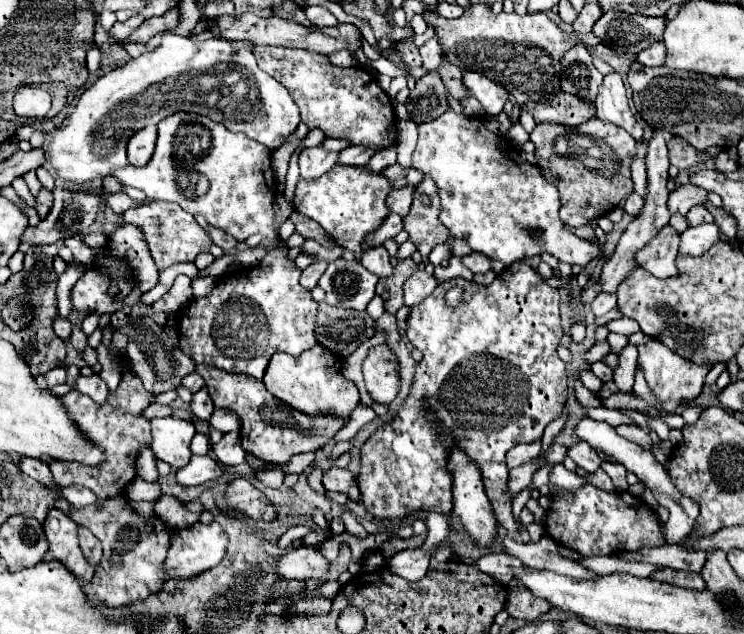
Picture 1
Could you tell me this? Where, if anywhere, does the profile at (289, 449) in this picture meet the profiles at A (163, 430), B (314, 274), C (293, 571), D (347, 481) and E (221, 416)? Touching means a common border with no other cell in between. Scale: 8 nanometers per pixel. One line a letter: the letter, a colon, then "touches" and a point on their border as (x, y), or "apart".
A: apart
B: apart
C: apart
D: apart
E: touches (234, 413)

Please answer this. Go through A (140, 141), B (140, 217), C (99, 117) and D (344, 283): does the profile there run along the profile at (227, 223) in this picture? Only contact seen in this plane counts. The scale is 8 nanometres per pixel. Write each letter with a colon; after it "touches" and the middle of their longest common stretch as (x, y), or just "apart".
A: touches (152, 152)
B: touches (177, 204)
C: touches (222, 125)
D: apart

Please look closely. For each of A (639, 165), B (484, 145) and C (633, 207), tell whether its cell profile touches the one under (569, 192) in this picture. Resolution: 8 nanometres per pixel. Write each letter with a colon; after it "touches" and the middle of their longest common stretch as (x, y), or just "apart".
A: touches (630, 173)
B: touches (557, 192)
C: touches (626, 196)

